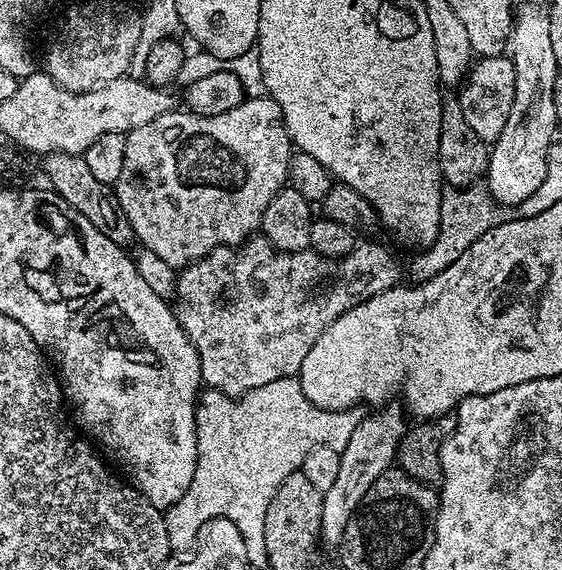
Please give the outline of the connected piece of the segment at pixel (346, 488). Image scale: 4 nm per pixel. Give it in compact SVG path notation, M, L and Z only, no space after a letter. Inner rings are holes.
M389 402L372 412L375 413L362 417L347 441L347 446L340 452L340 469L337 470L333 486L322 492L319 538L324 545L337 546L343 541L345 526L349 526L349 518L353 518L353 514L362 509L365 494L369 494L373 482L396 461L399 444L409 427L406 411L400 403Z

